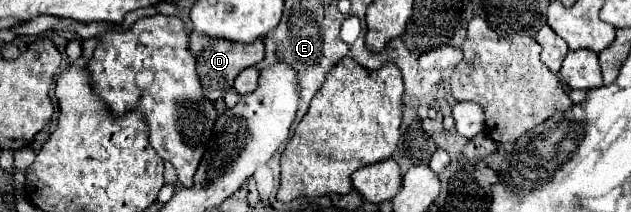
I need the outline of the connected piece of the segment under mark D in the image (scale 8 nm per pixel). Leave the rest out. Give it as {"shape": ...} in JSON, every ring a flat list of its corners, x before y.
{"shape":[[198,31,190,33,190,51,194,55,198,55,198,75,202,81,202,87,208,95,208,99,220,99,224,97,224,93,232,87,234,77,252,65,258,65,264,59,264,43,262,39,256,39,254,43,246,45,246,43,234,43,234,41,226,41,226,39,214,39,208,35,202,35]]}

